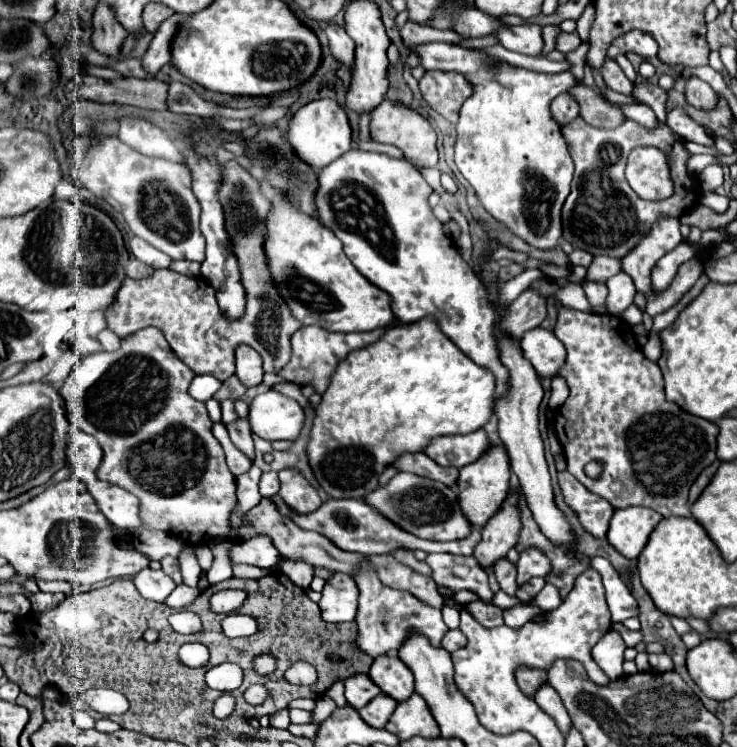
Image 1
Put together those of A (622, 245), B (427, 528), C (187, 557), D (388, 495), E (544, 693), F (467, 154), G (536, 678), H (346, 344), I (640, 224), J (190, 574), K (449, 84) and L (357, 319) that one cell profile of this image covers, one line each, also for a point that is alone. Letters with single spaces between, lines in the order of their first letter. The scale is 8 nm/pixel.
A I
B D
C J
E
F
G
H
K
L

